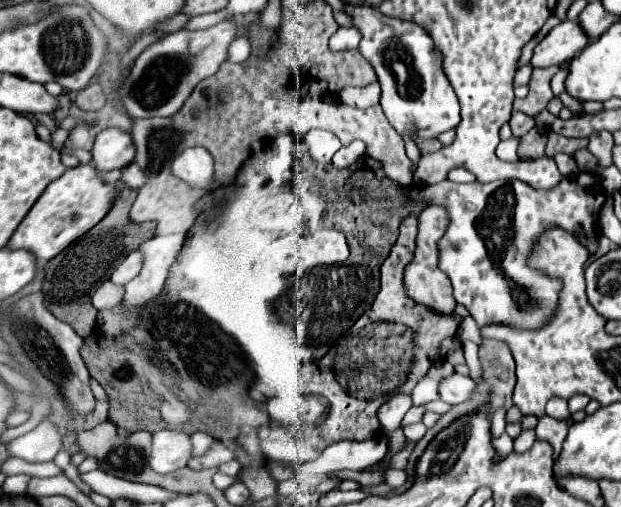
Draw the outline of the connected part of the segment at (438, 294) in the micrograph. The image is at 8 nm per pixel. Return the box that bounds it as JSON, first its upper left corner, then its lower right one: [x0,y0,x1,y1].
[403,207,455,313]

